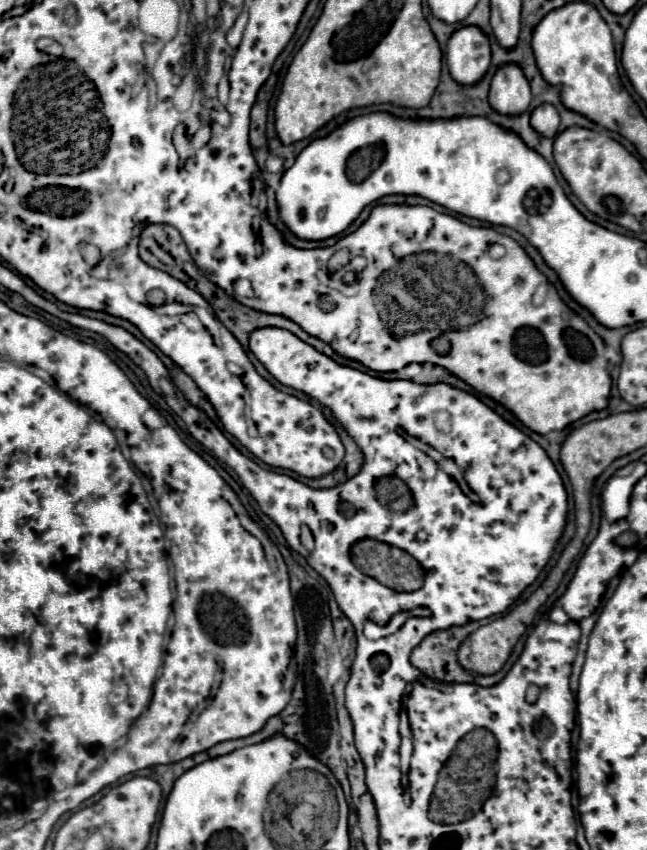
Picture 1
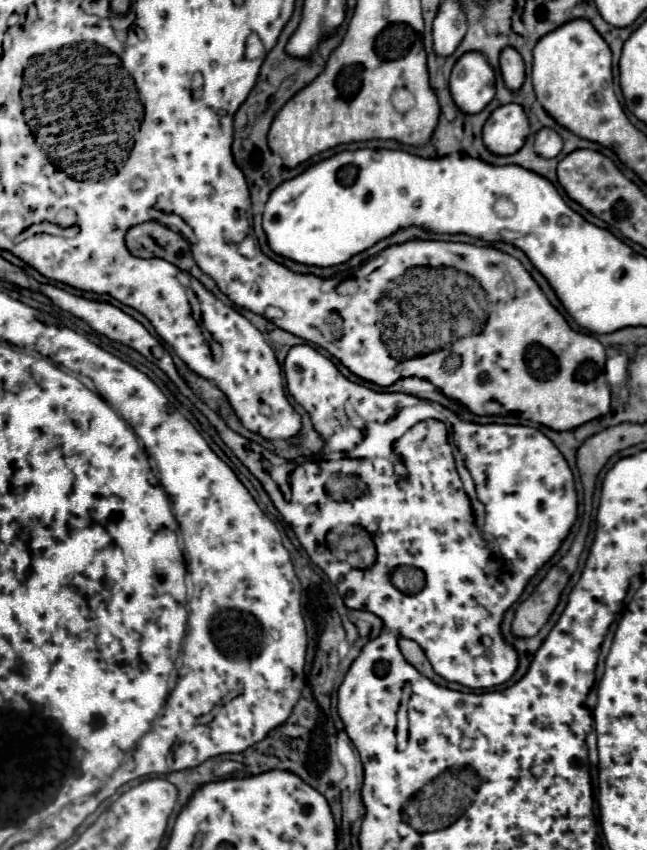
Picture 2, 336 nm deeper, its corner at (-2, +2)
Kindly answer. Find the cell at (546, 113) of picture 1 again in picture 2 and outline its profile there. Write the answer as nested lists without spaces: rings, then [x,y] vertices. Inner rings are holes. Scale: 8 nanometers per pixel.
[[[544,128],[544,130],[540,130],[536,134],[534,150],[542,158],[556,158],[560,154],[560,150],[562,150],[562,138],[554,130]]]

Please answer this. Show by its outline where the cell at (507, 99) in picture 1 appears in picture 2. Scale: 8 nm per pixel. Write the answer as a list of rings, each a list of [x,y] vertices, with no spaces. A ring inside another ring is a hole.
[[[518,104],[500,106],[500,110],[494,110],[488,122],[484,124],[484,146],[498,156],[516,154],[522,146],[526,136],[530,134],[528,118]]]

